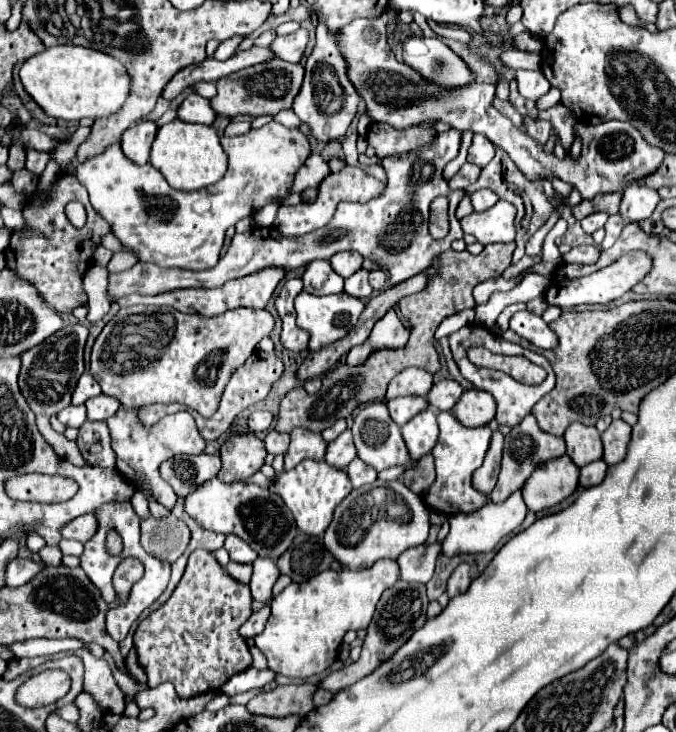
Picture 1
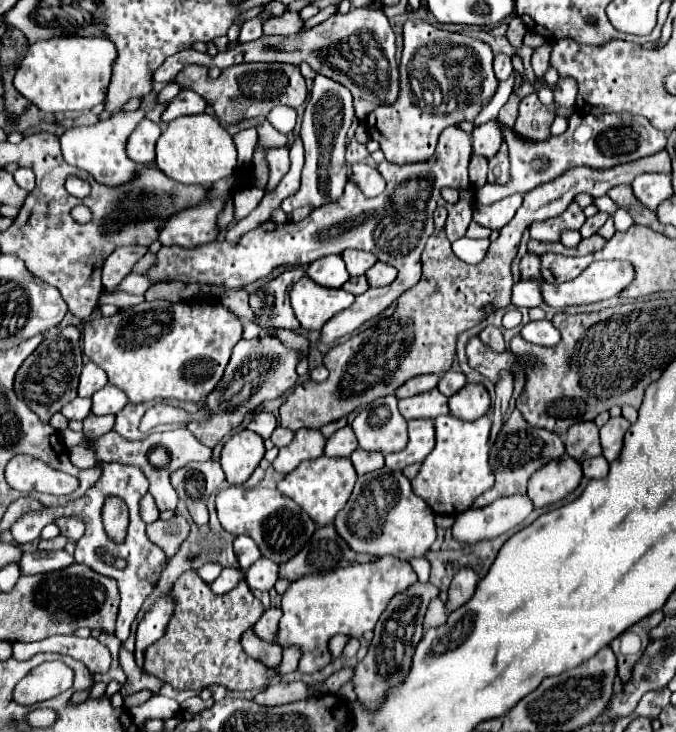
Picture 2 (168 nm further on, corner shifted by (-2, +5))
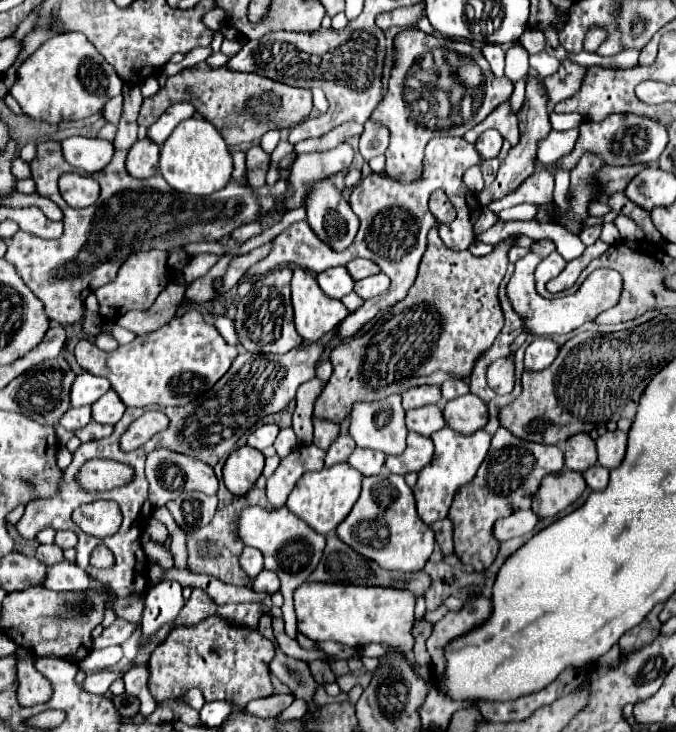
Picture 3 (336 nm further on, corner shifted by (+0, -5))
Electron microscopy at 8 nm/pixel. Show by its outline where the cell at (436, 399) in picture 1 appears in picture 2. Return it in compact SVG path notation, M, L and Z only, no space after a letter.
M447 371L447 373L443 373L437 389L439 389L445 397L451 397L451 395L457 393L463 385L465 385L465 375L463 375L461 371Z

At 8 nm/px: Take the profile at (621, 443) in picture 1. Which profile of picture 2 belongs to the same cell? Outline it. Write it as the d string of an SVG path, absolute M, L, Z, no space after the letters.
M615 417L609 419L603 427L601 427L601 447L603 447L603 457L611 463L619 457L621 449L623 449L623 437L629 429L629 421L625 417Z

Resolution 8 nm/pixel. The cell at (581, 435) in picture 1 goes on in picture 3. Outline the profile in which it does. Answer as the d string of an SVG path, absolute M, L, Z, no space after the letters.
M577 433L565 443L565 467L571 471L587 471L597 463L595 441L587 433Z

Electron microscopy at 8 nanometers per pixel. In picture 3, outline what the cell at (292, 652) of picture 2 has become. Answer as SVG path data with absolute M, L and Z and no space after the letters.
M245 507L237 519L235 519L235 533L243 541L243 545L257 547L263 553L265 569L275 571L281 581L281 593L285 597L283 603L283 621L285 621L285 633L291 639L297 639L297 627L295 627L295 611L293 611L293 591L309 577L309 573L317 567L323 547L325 547L325 535L313 531L303 519L293 515L287 507L281 509L263 509L263 507Z

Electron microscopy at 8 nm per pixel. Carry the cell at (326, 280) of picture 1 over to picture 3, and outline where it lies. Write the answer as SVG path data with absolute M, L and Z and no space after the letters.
M345 267L327 269L327 271L319 273L315 279L317 279L321 291L333 299L341 299L353 291L353 279L349 277Z

